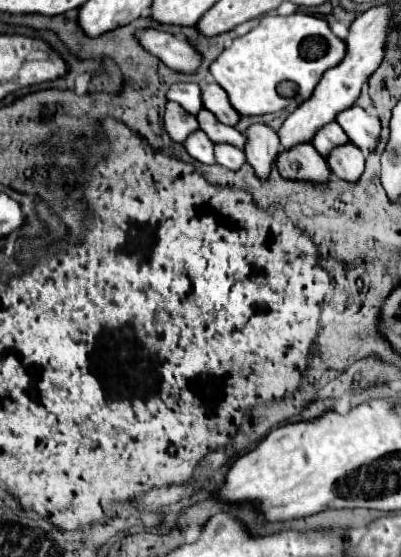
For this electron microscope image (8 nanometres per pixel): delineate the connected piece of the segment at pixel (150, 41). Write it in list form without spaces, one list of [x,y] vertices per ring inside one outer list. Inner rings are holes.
[[[157,29],[139,31],[139,41],[147,47],[153,55],[163,59],[171,69],[181,73],[191,73],[201,65],[201,55],[183,39],[177,39],[171,33],[163,33]]]

